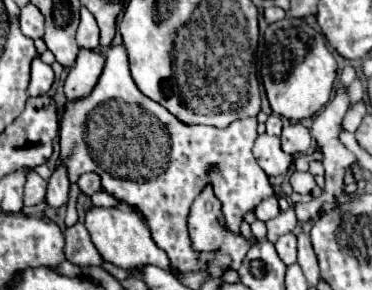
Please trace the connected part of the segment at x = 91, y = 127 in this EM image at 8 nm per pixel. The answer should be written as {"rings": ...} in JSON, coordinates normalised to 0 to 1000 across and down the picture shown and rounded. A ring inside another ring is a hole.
{"rings":[[[298,159],[282,186],[282,234],[250,324],[207,352],[175,352],[169,366],[159,428],[164,531],[153,566],[175,572],[191,628],[228,593],[266,600],[272,648],[288,669],[304,669],[320,703],[363,717],[390,752],[406,821],[433,862],[449,876],[492,876],[476,890],[454,883],[476,931],[540,938],[562,917],[573,876],[530,876],[513,855],[503,745],[551,634],[573,634],[578,676],[594,697],[605,793],[621,807],[642,807],[648,759],[664,731],[680,731],[696,697],[734,676],[718,600],[675,531],[691,476],[691,407],[637,414],[605,448],[492,428],[454,379],[379,324],[352,269],[336,159]],[[567,566],[583,572],[573,600],[562,600]]]}

